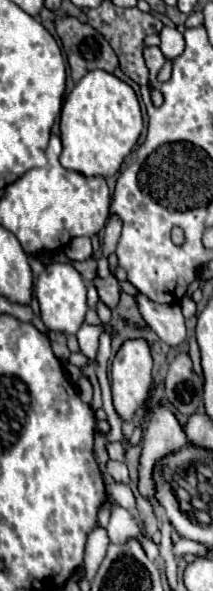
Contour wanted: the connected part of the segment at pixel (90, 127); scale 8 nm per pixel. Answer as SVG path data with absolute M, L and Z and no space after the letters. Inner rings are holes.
M90 70L74 86L62 106L60 162L64 168L86 176L112 176L138 142L142 128L142 112L132 86L106 70Z

